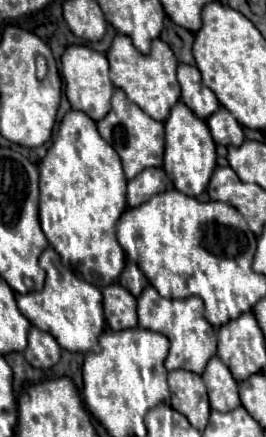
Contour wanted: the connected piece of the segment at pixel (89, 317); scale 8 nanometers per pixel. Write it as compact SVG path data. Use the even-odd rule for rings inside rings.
M46 248L40 256L40 268L46 272L46 284L40 292L16 294L16 302L20 312L30 320L32 326L40 330L48 330L60 342L60 348L70 352L100 352L98 336L104 330L104 310L102 310L102 292L76 278L70 270L66 270L60 262L60 256L54 248Z

